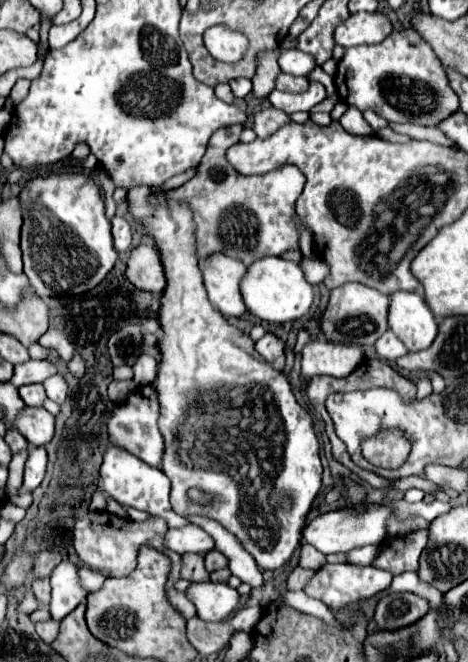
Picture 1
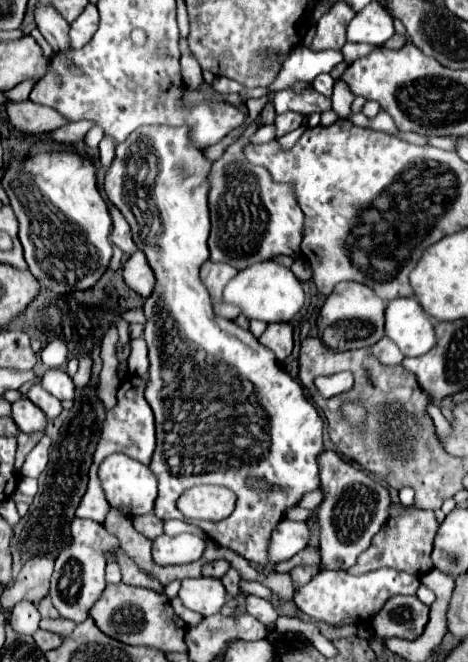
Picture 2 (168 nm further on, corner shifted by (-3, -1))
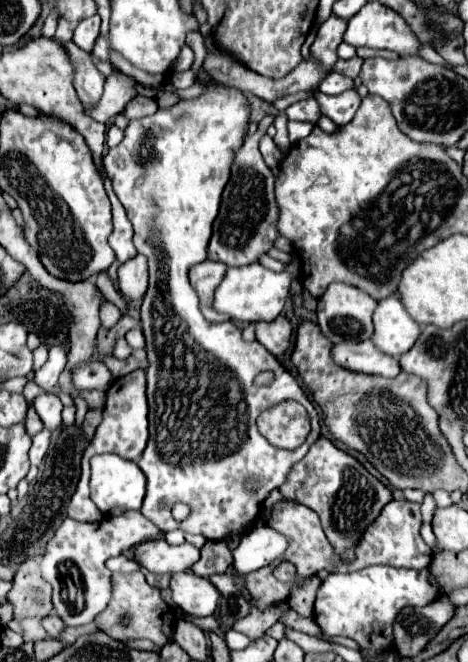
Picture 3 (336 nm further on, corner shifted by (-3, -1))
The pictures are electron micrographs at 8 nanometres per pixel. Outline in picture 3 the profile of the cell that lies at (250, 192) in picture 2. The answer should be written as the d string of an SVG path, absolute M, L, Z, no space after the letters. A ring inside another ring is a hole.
M261 132L247 136L243 146L235 154L233 174L223 190L221 208L213 222L213 234L207 246L207 258L223 262L227 266L247 266L257 262L259 256L265 254L271 248L273 240L279 236L275 230L275 222L279 216L273 192L275 178L267 168L267 164L263 162L263 156L259 154L259 138Z

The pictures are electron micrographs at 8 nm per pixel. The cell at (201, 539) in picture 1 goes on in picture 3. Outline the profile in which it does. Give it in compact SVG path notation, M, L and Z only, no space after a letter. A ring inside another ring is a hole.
M165 538L147 540L135 548L135 562L153 574L175 574L189 570L199 560L199 550L191 544L169 546Z

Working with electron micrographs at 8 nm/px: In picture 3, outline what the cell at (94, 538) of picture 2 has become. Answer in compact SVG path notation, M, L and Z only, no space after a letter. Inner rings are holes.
M129 510L121 516L103 518L99 522L77 522L65 518L57 528L55 536L47 542L45 554L41 556L43 578L53 586L53 606L57 616L65 626L83 626L95 620L111 600L111 570L105 568L105 560L119 556L139 542L157 538L161 532L157 526L151 526L141 512Z

